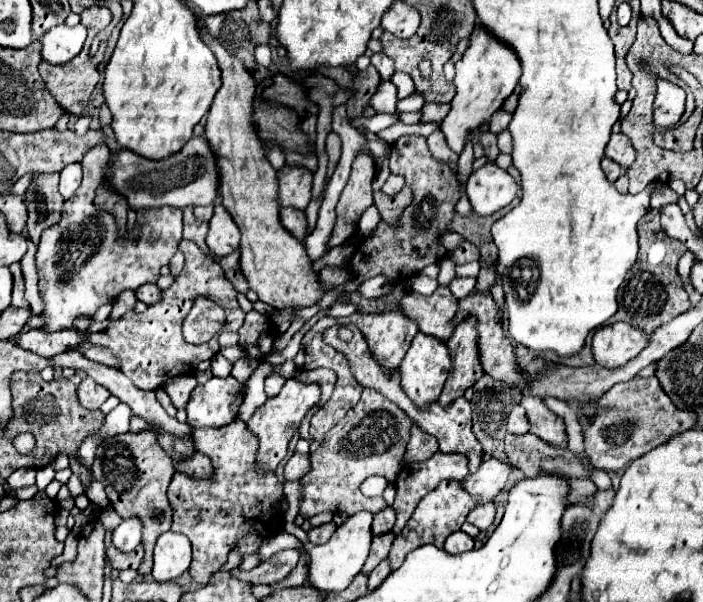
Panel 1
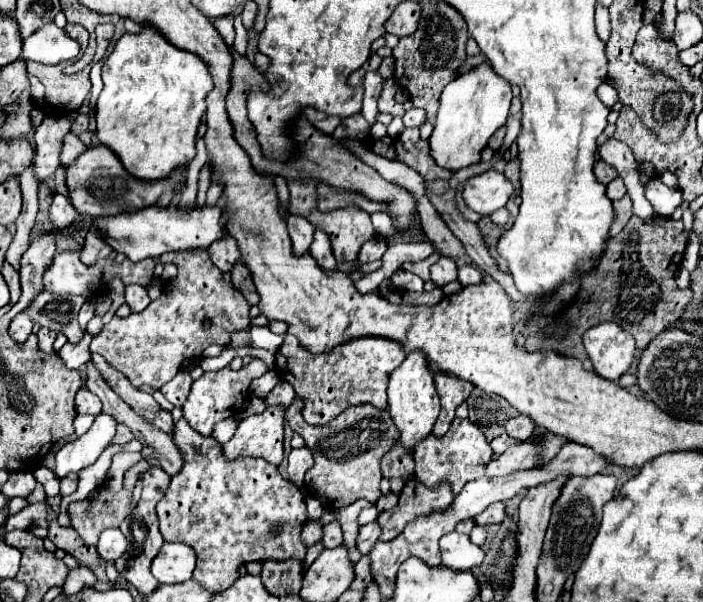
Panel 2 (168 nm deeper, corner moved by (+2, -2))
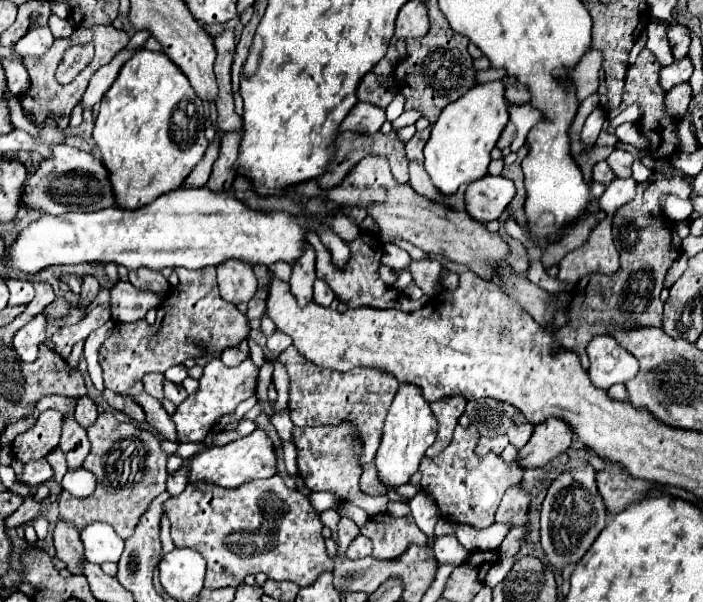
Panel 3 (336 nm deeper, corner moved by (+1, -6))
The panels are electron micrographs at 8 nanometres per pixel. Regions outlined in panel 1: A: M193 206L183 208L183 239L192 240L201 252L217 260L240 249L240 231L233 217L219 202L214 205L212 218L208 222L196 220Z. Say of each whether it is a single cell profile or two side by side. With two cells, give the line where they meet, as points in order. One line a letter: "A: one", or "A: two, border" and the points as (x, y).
A: two, border (208, 222), (205, 242), (209, 250), (215, 255)

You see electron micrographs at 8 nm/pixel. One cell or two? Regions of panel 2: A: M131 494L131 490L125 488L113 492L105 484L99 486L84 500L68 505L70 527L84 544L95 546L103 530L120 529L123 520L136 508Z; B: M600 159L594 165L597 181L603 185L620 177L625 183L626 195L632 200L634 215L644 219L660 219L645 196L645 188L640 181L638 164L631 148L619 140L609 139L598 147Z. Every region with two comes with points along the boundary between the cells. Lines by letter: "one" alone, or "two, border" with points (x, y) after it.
A: one
B: two, border (599, 159), (608, 163), (617, 172), (618, 176)

